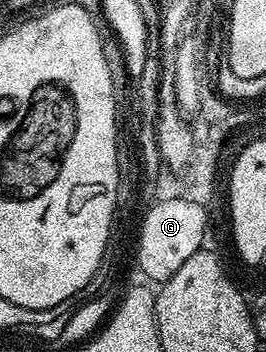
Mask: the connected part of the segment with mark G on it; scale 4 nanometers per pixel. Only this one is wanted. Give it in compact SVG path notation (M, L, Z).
M159 199L144 214L140 222L140 239L136 242L136 262L152 284L162 284L190 260L205 245L204 233L210 220L195 204L185 199Z

